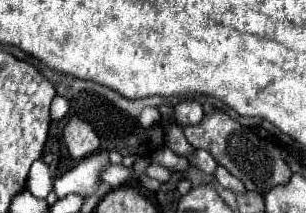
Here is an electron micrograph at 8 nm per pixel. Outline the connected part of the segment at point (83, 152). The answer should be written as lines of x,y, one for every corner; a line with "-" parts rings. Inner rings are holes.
70,119
70,123
64,129
64,141
70,151
70,157
74,159
84,159
100,147
98,135
90,129
88,123
80,119

